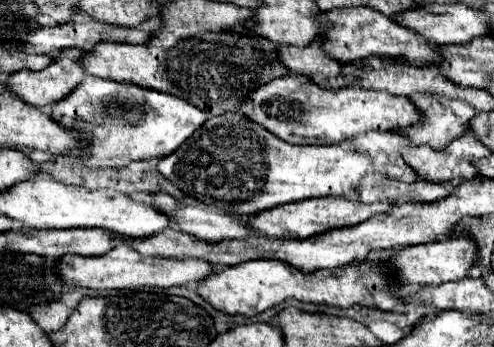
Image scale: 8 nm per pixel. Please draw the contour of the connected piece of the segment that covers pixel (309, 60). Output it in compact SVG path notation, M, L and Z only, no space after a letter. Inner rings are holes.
M312 41L308 47L280 45L276 59L290 73L304 75L320 87L342 89L352 85L352 79L340 77L340 67L344 67L344 63L336 63L334 59L324 59L324 55L320 55L320 41Z

